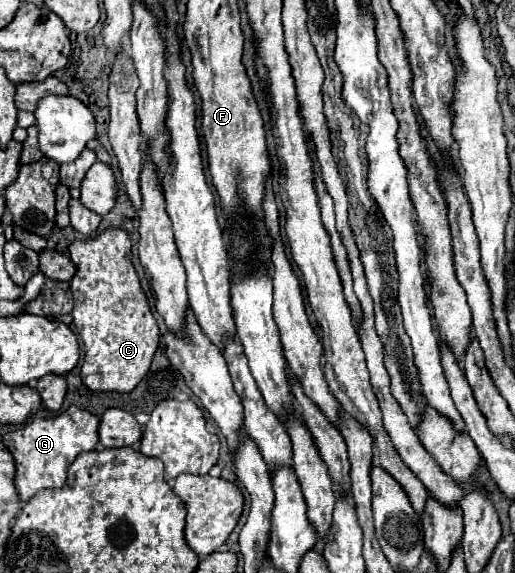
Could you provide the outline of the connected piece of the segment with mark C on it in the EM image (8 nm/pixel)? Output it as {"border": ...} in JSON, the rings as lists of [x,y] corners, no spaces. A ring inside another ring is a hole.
{"border":[[[106,229],[98,237],[92,237],[86,241],[72,241],[68,251],[70,251],[70,259],[76,265],[76,275],[70,281],[70,289],[74,297],[72,317],[74,317],[76,331],[84,343],[84,363],[82,363],[80,377],[84,385],[92,391],[128,393],[148,373],[160,339],[156,319],[150,311],[148,299],[140,287],[140,279],[132,265],[130,237],[124,229]]]}

